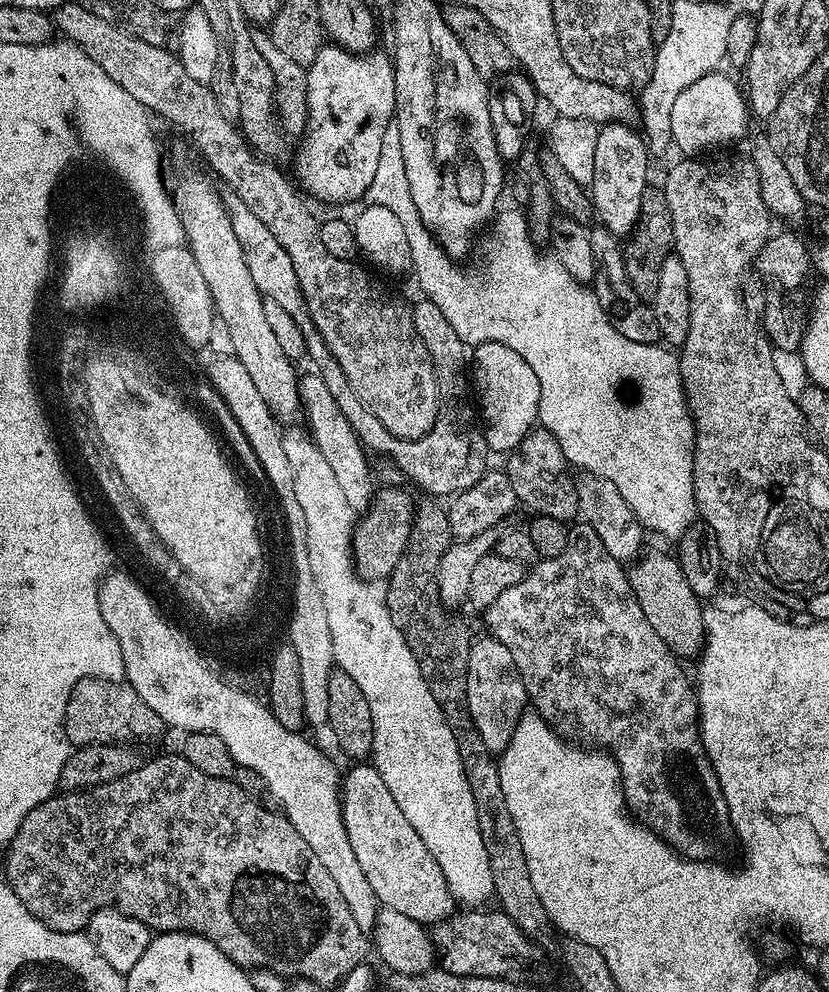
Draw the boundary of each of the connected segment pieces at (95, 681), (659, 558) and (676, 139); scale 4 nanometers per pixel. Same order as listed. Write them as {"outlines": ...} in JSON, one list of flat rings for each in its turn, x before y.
{"outlines":[[[101,676,82,678,74,686,70,698,66,702,66,712,62,715,62,726,68,735,69,745,83,746,89,742,140,742,136,740,152,740,160,731,165,731,164,721,138,698,138,694,123,679,107,680]],[[645,551,627,569,630,590,634,590,634,598,638,598,638,606,642,606,642,614,646,614,646,622,654,626,654,634,666,642,666,646,677,657,699,657,704,647,704,613,700,608,701,597,690,590,686,578,680,569,680,561,675,555,667,556,664,552]],[[721,71,704,75,678,94,670,118,673,145,688,158,703,155,704,151,728,144,740,137,748,126,750,113,743,91]]]}

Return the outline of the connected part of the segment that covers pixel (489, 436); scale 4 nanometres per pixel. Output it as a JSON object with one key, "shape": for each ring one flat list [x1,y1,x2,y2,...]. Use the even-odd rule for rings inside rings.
{"shape":[[482,343,472,352,472,376,477,396,480,427,491,453,515,451,538,420,541,387,530,364,504,343]]}

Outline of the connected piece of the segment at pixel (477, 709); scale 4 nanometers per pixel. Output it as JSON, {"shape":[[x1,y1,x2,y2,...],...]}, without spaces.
{"shape":[[485,635,483,639,477,639,473,643,468,659,468,709,478,734,482,734,482,742,486,742,493,754,499,754,506,750,516,723,525,715,529,698,524,688,524,677,517,670,510,650,506,650,506,646,502,646,502,642,498,642,493,636]]}

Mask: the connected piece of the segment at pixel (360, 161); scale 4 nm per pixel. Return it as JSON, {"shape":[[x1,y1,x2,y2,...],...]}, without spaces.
{"shape":[[331,42,325,43,324,47,318,50,318,58,314,58,312,64,307,65,308,74,308,123,307,131,304,132,299,141,300,149,296,152,296,176,294,180,297,185,309,197,317,196,328,204,344,204,347,200,356,200,367,197,370,182,374,182,374,173,378,170,378,158,382,155,382,138,389,135,390,125,393,123,396,114,396,72,392,69,392,56,387,51,372,50,367,54,347,52,344,48]]}

